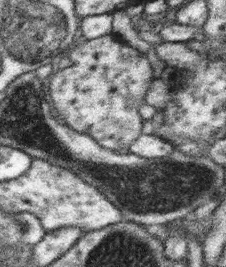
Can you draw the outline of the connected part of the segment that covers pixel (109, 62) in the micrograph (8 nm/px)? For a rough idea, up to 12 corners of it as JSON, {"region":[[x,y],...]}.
{"region":[[110,34],[75,42],[51,77],[67,126],[110,150],[142,134],[154,79]]}

